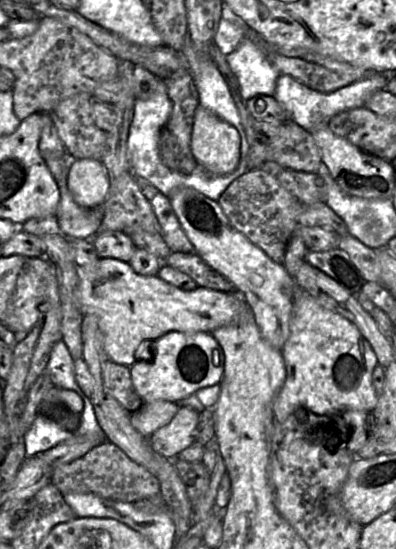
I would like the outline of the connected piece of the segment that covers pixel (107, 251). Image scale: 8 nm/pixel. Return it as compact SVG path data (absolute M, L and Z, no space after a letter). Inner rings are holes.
M121 231L102 232L94 237L92 243L99 258L114 258L123 262L129 262L137 248Z

